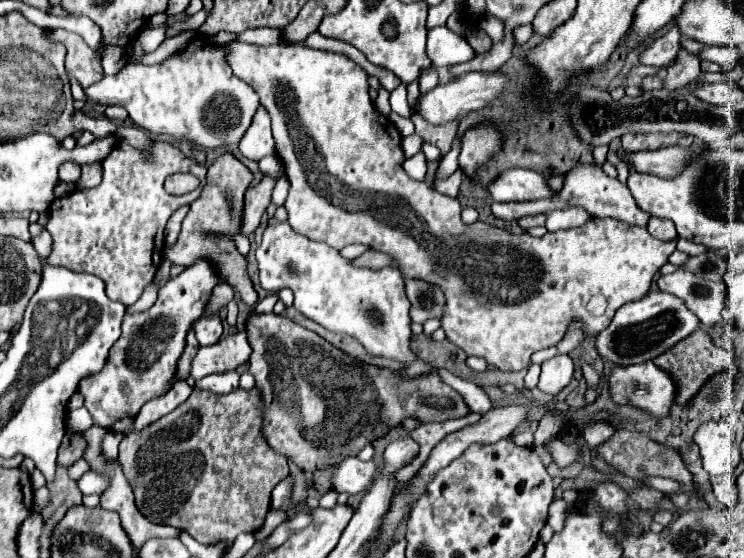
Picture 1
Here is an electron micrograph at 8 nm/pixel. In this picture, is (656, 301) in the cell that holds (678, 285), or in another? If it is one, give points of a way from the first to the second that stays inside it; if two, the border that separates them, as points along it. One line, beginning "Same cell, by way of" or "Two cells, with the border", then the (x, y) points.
Two cells, with the border (659, 289), (683, 300), (688, 310), (693, 312), (699, 320)

